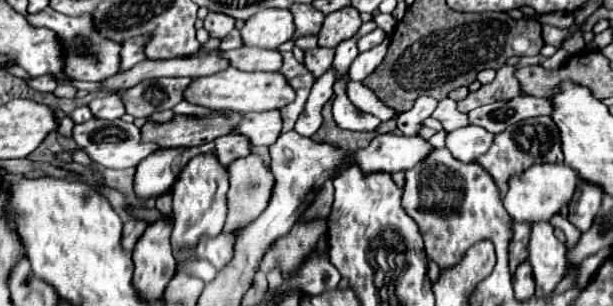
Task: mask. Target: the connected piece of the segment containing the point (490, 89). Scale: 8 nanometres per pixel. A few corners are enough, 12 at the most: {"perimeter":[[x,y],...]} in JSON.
{"perimeter":[[506,65],[496,79],[458,101],[458,111],[508,101],[520,95],[516,67]]}

